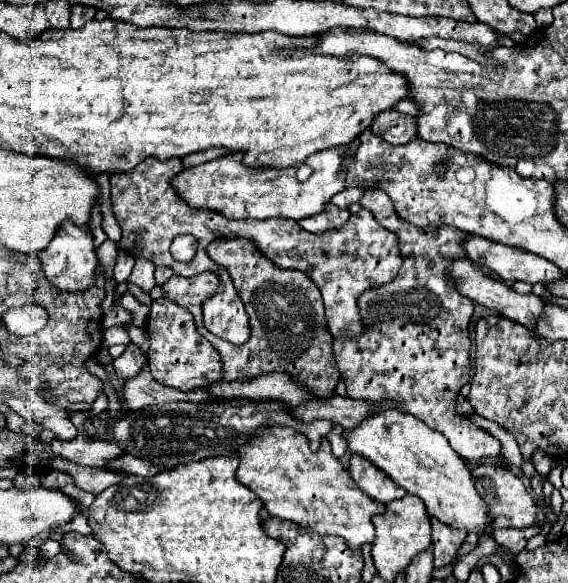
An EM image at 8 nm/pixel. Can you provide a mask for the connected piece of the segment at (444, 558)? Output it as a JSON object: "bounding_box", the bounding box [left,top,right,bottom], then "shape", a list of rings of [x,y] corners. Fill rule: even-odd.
{"bounding_box":[430,517,466,567],"shape":[[[430,517],[432,523],[432,553],[434,553],[434,567],[448,565],[456,559],[458,547],[462,545],[466,531],[448,527],[446,523],[440,523],[438,519]]]}

